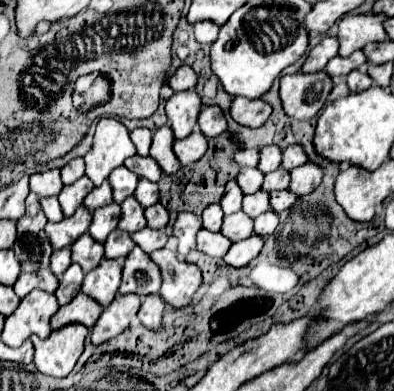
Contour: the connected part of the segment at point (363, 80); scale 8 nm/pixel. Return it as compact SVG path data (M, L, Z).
M356 69L356 71L348 73L346 81L348 81L348 87L350 87L352 93L360 93L360 91L366 91L366 89L372 87L372 79L362 69Z

